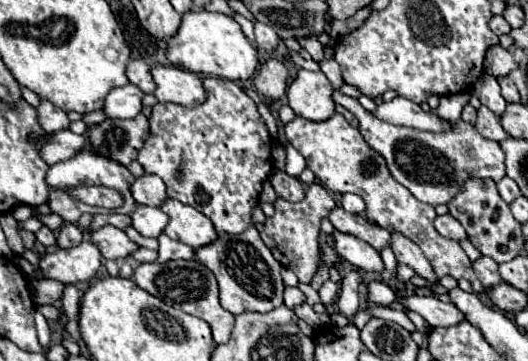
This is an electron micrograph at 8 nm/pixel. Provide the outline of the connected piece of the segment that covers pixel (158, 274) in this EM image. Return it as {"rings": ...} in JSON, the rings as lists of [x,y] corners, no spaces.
{"rings":[[[169,261],[169,263],[141,263],[133,273],[135,283],[147,293],[163,299],[167,305],[189,315],[205,319],[213,329],[215,343],[225,343],[231,335],[235,317],[219,305],[219,287],[215,275],[199,261]]]}

